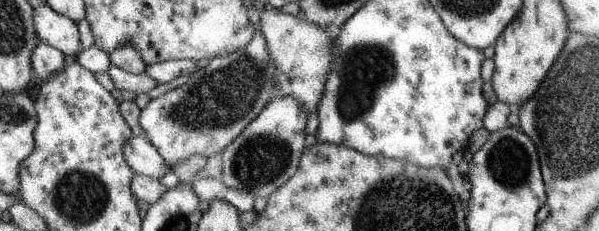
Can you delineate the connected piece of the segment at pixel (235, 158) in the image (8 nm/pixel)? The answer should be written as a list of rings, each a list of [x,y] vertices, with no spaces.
[[[290,95],[274,97],[262,113],[224,149],[222,182],[268,198],[282,188],[299,170],[306,146],[306,114],[303,103]]]

